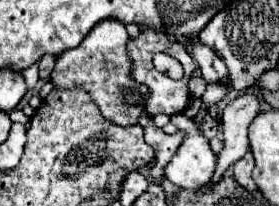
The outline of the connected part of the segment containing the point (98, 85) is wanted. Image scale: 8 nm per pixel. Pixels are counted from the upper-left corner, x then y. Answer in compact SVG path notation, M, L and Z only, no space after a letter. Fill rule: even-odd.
M104 19L104 23L96 25L96 29L88 33L88 39L84 39L80 47L58 55L52 75L50 75L52 85L60 89L72 89L72 87L84 89L92 97L100 113L106 119L114 121L116 125L138 123L140 115L146 113L144 99L148 99L148 85L136 83L130 77L132 59L128 59L128 49L126 49L128 39L130 35L120 21Z

